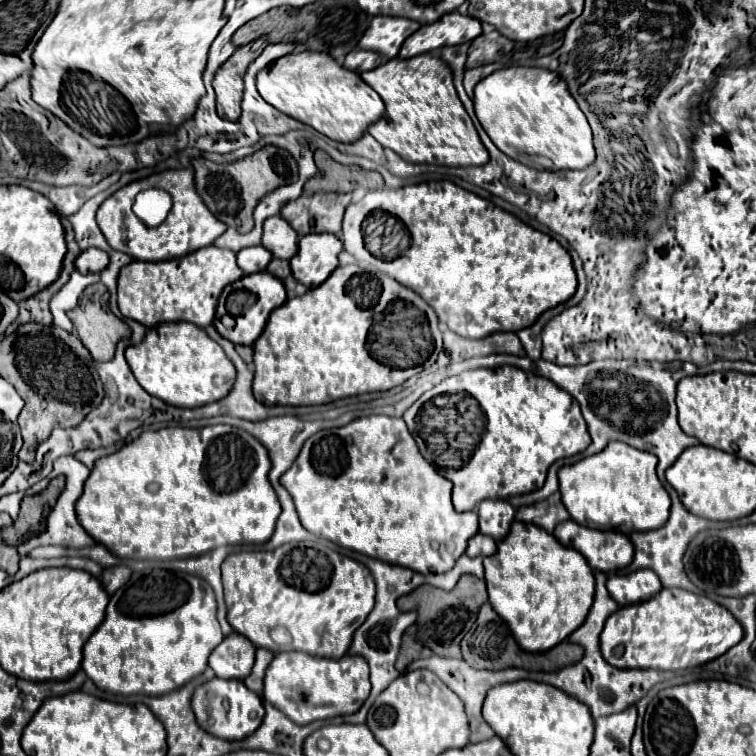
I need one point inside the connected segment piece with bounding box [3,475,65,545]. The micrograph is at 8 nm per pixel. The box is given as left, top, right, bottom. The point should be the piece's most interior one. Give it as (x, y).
(31, 520)

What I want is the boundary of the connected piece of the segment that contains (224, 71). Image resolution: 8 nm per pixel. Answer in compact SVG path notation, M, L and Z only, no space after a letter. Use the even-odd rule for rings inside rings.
M255 39L253 43L239 47L215 73L213 89L217 95L217 113L229 121L237 121L241 115L243 99L243 75L249 63L265 49L267 39Z

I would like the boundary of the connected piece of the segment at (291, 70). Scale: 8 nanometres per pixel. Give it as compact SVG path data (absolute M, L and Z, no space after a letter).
M295 51L295 53L279 57L277 61L269 63L267 67L263 67L257 75L257 91L261 93L261 97L267 103L271 103L281 113L289 113L293 119L299 119L301 123L311 125L315 131L323 133L325 137L343 141L343 143L357 141L371 123L381 119L381 115L385 111L379 95L355 71L345 69L331 55L315 53L315 51Z

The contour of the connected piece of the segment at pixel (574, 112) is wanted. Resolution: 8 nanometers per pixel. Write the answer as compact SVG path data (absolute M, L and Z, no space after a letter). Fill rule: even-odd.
M505 67L497 69L475 85L475 115L483 125L485 133L491 141L511 159L535 167L535 169L585 169L595 159L593 135L591 127L585 119L585 113L579 109L577 101L571 97L567 83L555 71L539 69L539 67Z

